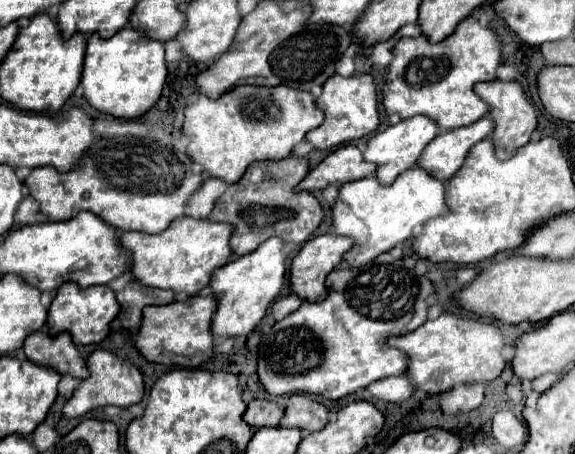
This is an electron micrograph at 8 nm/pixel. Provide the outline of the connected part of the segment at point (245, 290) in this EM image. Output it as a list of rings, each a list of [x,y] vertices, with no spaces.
[[[274,236],[254,252],[238,256],[236,260],[228,262],[226,266],[218,268],[212,274],[210,286],[218,300],[218,310],[212,320],[212,328],[216,336],[224,336],[224,334],[242,336],[252,332],[262,322],[268,308],[274,304],[274,300],[280,296],[286,284],[286,274],[288,274],[286,244],[288,244],[286,240]]]

